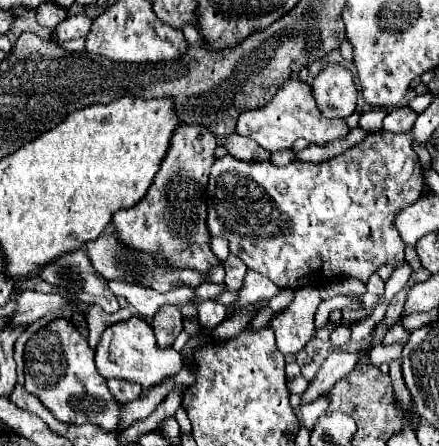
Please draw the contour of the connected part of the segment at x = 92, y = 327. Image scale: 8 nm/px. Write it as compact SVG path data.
M88 305L88 315L84 315L84 317L88 323L88 343L94 349L102 331L106 329L106 325L129 319L132 317L132 313L128 308L120 308L116 313L107 314L96 305Z

